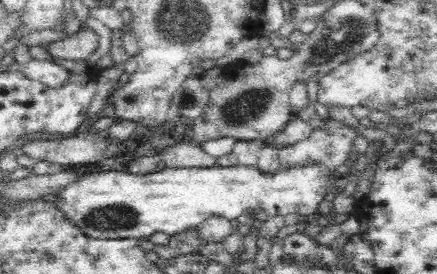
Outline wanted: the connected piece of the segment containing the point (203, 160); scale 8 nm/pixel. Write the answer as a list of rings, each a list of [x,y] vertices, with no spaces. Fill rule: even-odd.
[[[184,141],[164,149],[157,155],[162,157],[166,168],[213,168],[217,158],[207,154],[200,145]]]

